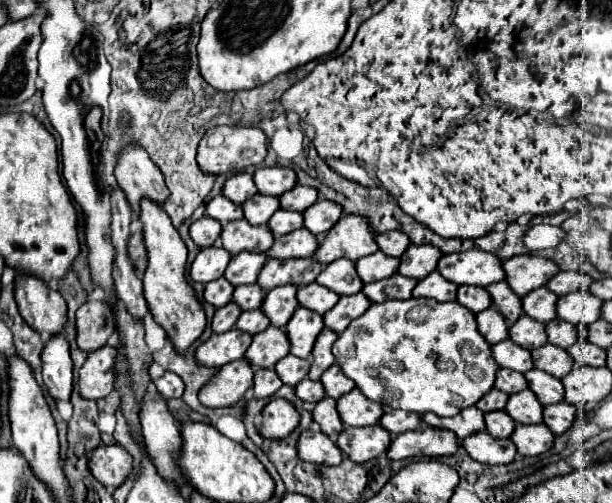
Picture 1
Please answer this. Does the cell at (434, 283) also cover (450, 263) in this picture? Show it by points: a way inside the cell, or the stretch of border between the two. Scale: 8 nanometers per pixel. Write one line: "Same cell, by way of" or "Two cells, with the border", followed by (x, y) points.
Two cells, with the border (437, 271), (439, 274), (442, 274), (445, 278), (447, 278), (447, 280), (450, 280), (451, 282), (458, 284), (458, 286)

